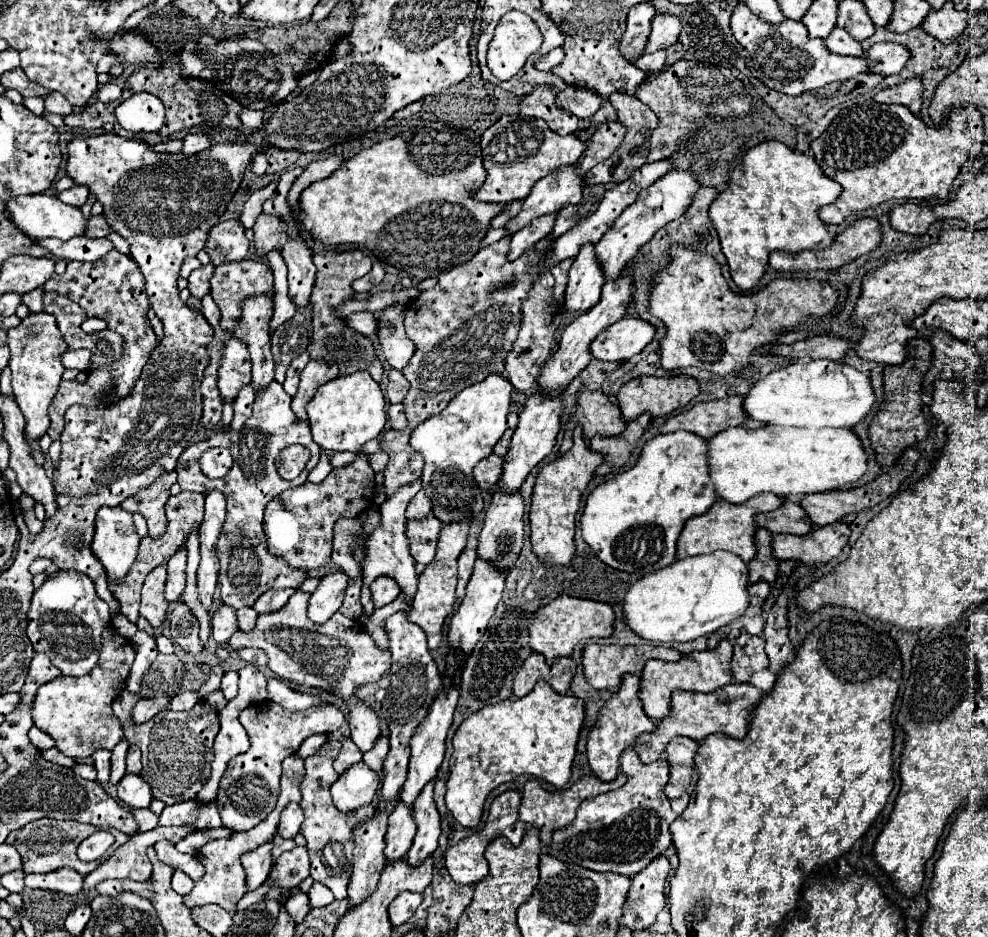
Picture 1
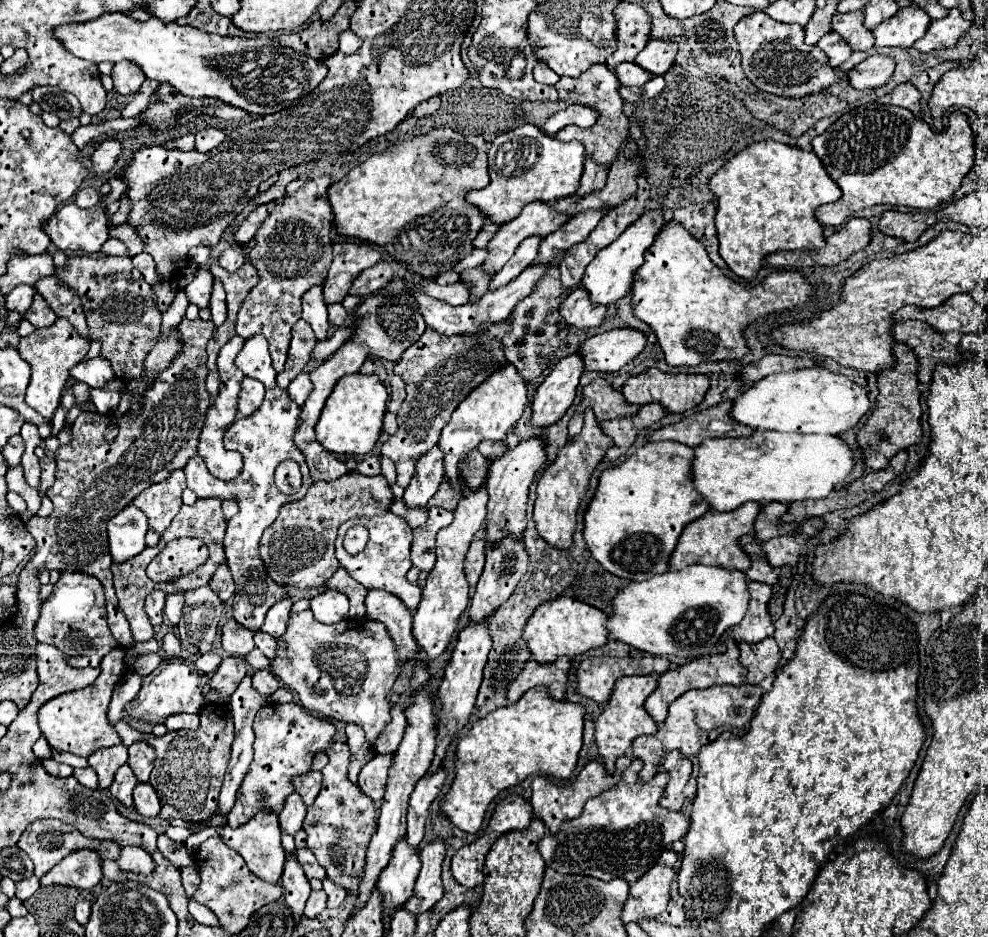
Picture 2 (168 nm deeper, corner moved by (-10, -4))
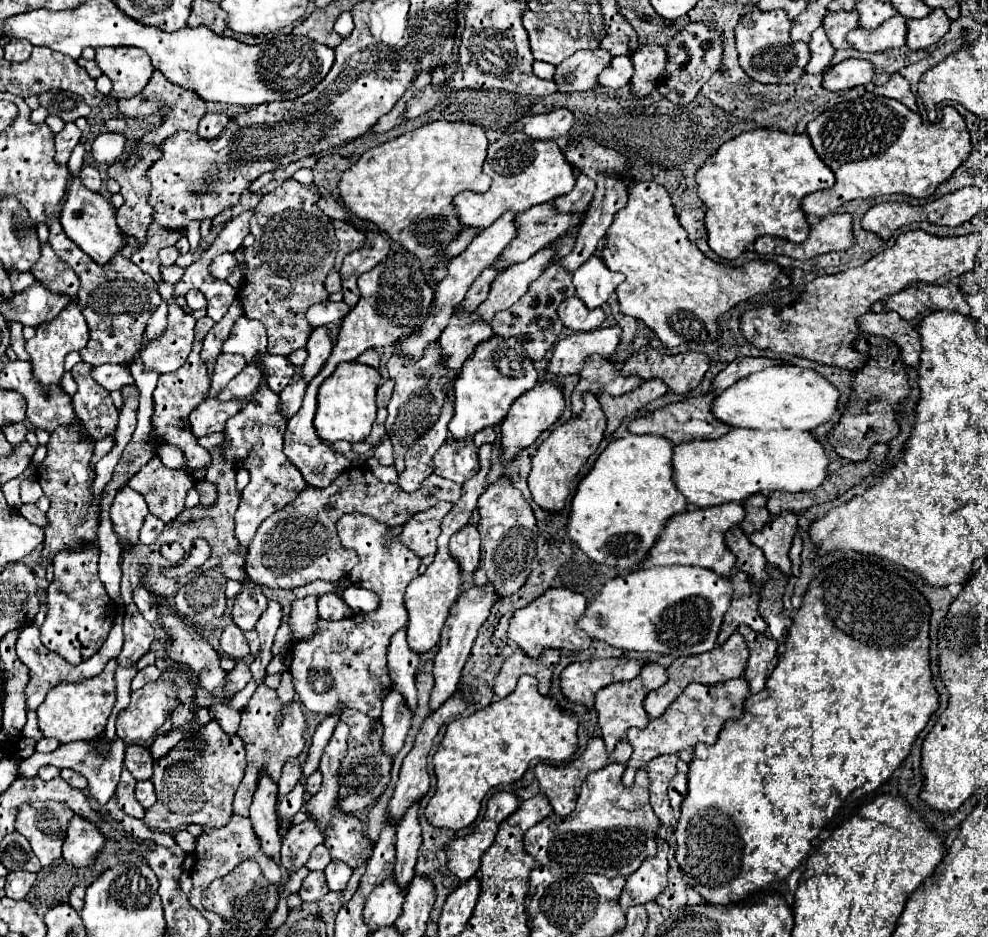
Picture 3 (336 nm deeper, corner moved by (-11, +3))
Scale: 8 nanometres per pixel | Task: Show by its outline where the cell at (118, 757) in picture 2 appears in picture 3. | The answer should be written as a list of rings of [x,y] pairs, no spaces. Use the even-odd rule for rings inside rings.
[[[117,737],[113,743],[109,743],[107,747],[107,757],[99,757],[97,755],[97,749],[105,745],[107,739],[101,739],[99,743],[95,745],[89,745],[87,741],[75,741],[75,743],[65,743],[65,745],[59,745],[53,753],[33,753],[29,759],[23,759],[21,765],[19,765],[19,777],[35,777],[37,775],[37,769],[43,767],[43,765],[55,765],[55,767],[69,767],[77,773],[81,773],[87,783],[89,783],[89,795],[95,797],[101,805],[105,805],[115,789],[117,789],[117,783],[119,783],[119,775],[121,775],[121,769],[123,769],[123,757],[125,757],[125,743]]]

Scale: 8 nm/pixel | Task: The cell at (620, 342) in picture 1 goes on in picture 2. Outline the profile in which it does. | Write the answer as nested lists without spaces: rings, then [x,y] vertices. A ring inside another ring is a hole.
[[[614,328],[582,342],[584,370],[618,372],[646,348],[646,334],[636,328]]]

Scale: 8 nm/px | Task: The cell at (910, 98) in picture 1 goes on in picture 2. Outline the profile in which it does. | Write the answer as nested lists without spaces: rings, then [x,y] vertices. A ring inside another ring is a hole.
[[[906,82],[906,84],[900,84],[898,88],[894,88],[890,94],[878,98],[878,102],[882,104],[892,104],[892,106],[902,106],[902,108],[908,108],[916,118],[922,116],[922,106],[920,106],[920,92],[914,84]]]

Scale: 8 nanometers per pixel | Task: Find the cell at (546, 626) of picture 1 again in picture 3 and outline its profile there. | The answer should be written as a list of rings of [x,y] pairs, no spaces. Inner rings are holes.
[[[547,589],[539,599],[535,599],[523,609],[517,609],[511,615],[507,635],[529,657],[539,657],[543,649],[585,651],[591,647],[593,639],[575,625],[575,619],[585,611],[585,607],[587,607],[587,599],[581,593],[575,593],[571,589]]]

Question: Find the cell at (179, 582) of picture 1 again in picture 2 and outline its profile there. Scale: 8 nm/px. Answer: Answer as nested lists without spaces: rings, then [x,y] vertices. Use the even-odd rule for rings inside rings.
[[[170,592],[166,596],[166,606],[164,606],[164,612],[166,612],[166,618],[170,620],[172,626],[178,624],[180,616],[182,616],[182,608],[184,608],[184,600],[186,600],[186,592]]]

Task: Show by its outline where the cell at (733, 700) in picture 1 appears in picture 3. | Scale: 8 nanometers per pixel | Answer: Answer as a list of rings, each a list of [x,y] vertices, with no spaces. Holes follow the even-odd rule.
[[[743,677],[725,681],[725,683],[717,683],[717,685],[701,685],[701,683],[687,685],[683,693],[667,707],[667,711],[661,717],[651,719],[645,729],[631,727],[627,731],[627,741],[633,747],[633,755],[627,761],[627,769],[621,777],[623,785],[631,787],[635,781],[637,769],[641,769],[653,757],[667,755],[667,753],[679,753],[685,747],[693,747],[699,741],[707,745],[715,743],[721,731],[721,725],[727,719],[739,717],[743,713],[743,701],[747,695],[749,695],[749,685]]]

